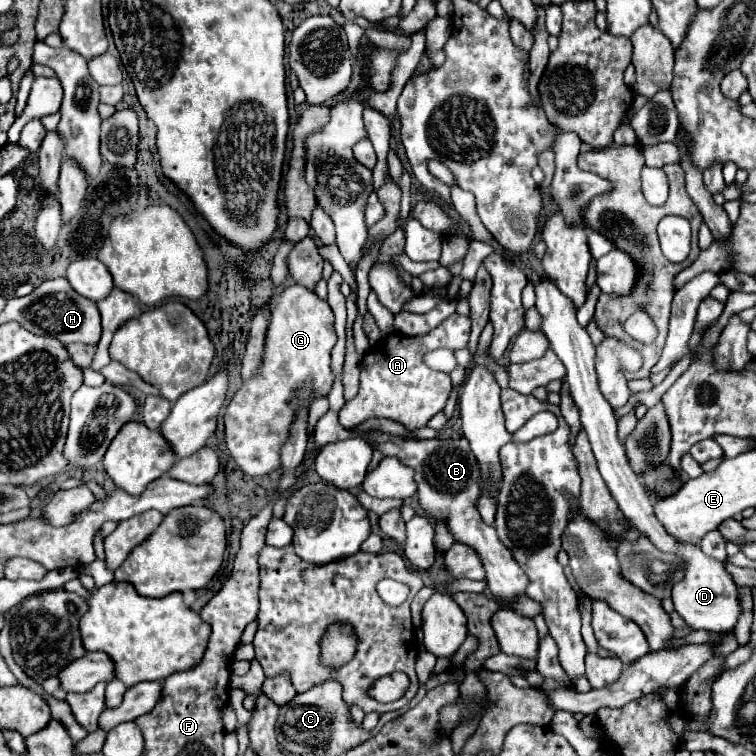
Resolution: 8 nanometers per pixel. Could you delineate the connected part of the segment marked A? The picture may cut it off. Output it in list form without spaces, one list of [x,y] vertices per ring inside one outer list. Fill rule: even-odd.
[[[455,314],[443,320],[425,336],[399,336],[391,334],[385,340],[377,342],[361,362],[361,388],[353,400],[347,400],[339,412],[339,422],[343,428],[351,430],[369,418],[389,418],[403,424],[407,430],[417,430],[441,412],[447,404],[451,392],[449,374],[431,370],[423,364],[423,352],[435,348],[465,348],[469,340],[471,322],[467,316]]]

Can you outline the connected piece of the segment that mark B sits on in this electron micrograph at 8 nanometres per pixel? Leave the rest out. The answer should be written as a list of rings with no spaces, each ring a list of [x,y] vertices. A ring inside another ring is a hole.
[[[369,432],[369,436],[377,442],[379,452],[387,452],[387,456],[395,456],[401,464],[415,470],[417,482],[417,498],[423,512],[435,520],[445,520],[449,532],[455,542],[471,546],[485,568],[485,580],[493,594],[511,598],[515,594],[523,594],[527,586],[527,576],[515,564],[511,552],[501,544],[493,526],[485,524],[477,510],[479,498],[479,464],[469,448],[469,442],[463,436],[451,438],[431,438],[431,440],[403,440],[399,436],[389,436],[383,432]]]

